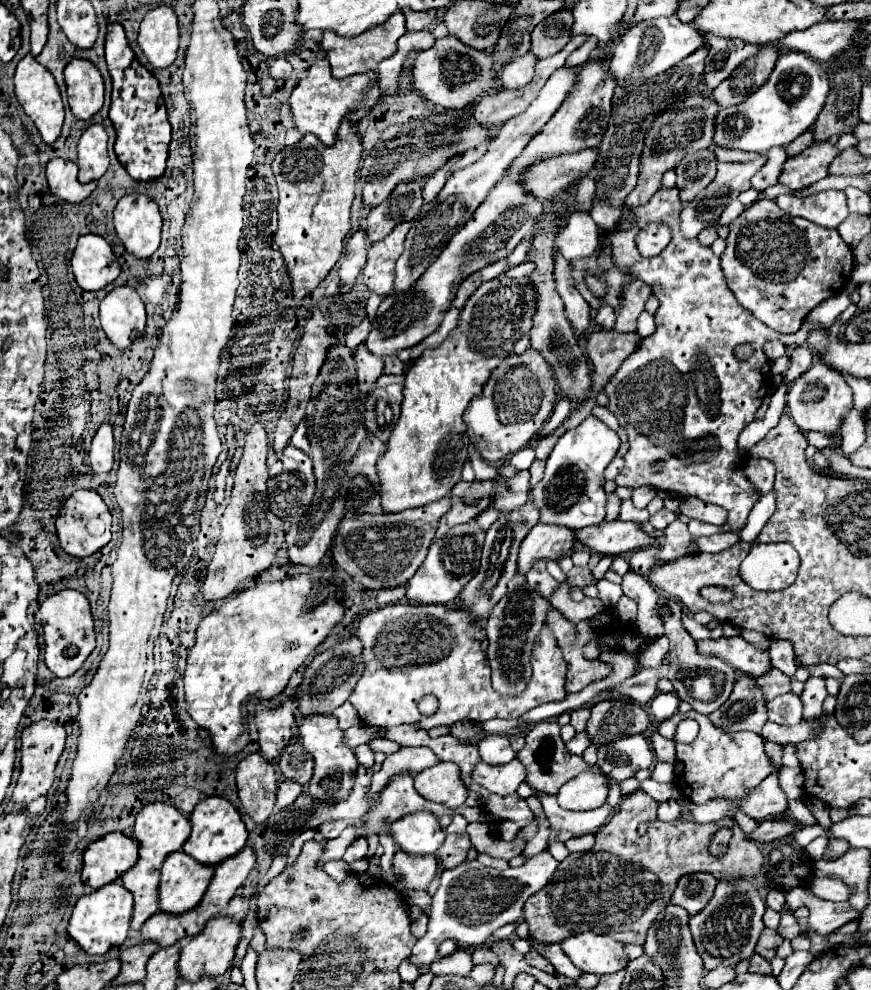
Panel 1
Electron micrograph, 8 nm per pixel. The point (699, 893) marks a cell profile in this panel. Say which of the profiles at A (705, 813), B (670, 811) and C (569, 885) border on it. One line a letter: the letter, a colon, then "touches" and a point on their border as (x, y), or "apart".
A: apart
B: apart
C: touches (688, 875)

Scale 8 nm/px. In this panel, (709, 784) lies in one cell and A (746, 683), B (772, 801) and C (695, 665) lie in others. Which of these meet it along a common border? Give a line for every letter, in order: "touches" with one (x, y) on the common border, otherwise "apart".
A: touches (730, 731)
B: touches (754, 788)
C: touches (698, 712)

